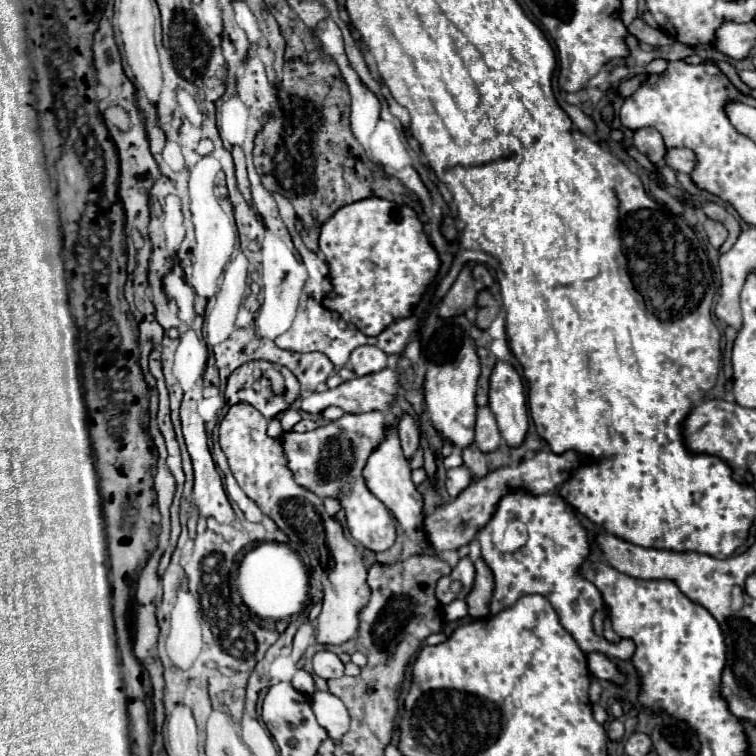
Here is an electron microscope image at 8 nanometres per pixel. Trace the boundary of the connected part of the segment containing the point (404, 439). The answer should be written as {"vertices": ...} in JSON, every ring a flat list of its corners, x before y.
{"vertices":[[400,414,398,416,398,424,396,424,396,430,398,430,398,438,400,438,400,444,402,444,402,450,404,450,404,456,410,458,416,448,418,448,418,440,420,440,420,434,418,434,418,426,414,422,414,418,410,414]]}

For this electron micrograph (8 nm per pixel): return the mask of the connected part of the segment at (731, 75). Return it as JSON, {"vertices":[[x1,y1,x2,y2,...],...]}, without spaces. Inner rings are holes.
{"vertices":[[714,62,718,68,720,68,720,72,742,92,742,94,750,94,750,88,746,88,746,84,742,84,742,80,740,80,740,76,738,76,738,72,732,68,732,64,730,62]]}

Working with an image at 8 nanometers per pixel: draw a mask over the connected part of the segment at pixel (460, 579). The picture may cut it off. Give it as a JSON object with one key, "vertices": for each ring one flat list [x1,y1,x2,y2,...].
{"vertices":[[466,556,452,568,448,576,440,578,436,586,436,598,440,600,442,606,448,606,452,600,458,598,464,600,470,594,472,586,474,586,474,564]]}

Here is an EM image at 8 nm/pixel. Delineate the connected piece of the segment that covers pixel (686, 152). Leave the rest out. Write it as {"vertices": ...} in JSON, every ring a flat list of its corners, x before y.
{"vertices":[[672,148,666,152,666,162,676,172,692,172,696,166,696,154,690,148]]}

